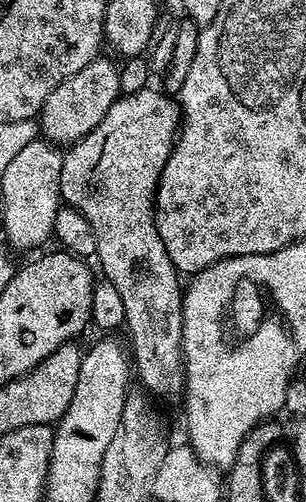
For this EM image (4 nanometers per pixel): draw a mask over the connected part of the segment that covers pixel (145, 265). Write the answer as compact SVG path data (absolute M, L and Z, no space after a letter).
M154 86L120 95L95 129L65 149L58 191L61 203L84 214L92 226L92 234L96 234L96 260L102 263L101 275L113 280L124 302L124 328L130 331L128 344L132 349L132 368L137 383L139 380L143 384L141 387L154 398L181 397L186 386L182 365L183 289L180 284L178 288L180 273L172 258L168 258L168 250L164 250L156 223L158 180L162 177L180 131L180 108L171 97L170 100L164 93L157 92Z

